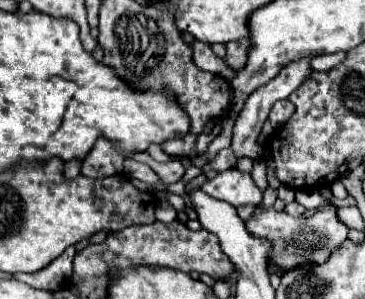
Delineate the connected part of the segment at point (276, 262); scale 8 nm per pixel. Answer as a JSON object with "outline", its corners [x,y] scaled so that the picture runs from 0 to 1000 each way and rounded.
{"outline":[[[704,689],[690,732],[674,739],[674,766],[685,779],[696,779],[701,793],[734,793],[751,813],[751,826],[740,839],[740,880],[767,906],[784,906],[784,900],[816,893],[816,886],[838,886],[855,873],[888,880],[899,866],[904,839],[915,826],[926,826],[948,799],[948,779],[953,779],[948,753],[921,726],[921,692],[882,699],[844,739],[822,739],[811,726],[784,719],[778,706],[756,712],[751,699],[721,699]]]}

